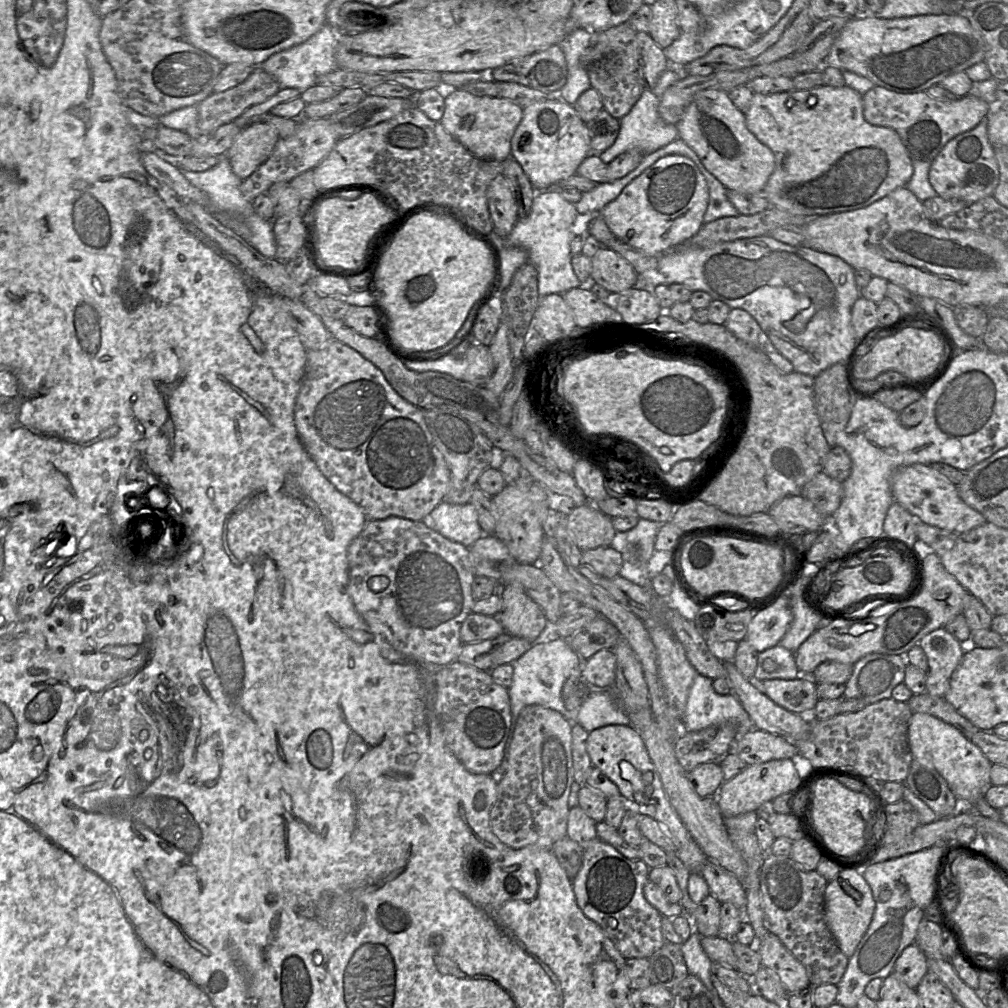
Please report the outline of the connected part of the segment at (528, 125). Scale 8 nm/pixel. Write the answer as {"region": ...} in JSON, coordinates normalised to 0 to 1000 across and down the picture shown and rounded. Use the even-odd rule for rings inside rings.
{"region":[[[554,96],[519,106],[519,116],[507,139],[507,156],[518,166],[532,189],[549,188],[557,180],[571,173],[577,160],[585,153],[582,123],[576,119],[568,104]]]}

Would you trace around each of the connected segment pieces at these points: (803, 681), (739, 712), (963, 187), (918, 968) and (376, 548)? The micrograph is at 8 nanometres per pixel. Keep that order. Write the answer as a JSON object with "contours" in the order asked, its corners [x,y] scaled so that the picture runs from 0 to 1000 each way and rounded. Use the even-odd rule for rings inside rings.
{"contours":[[[[805,671],[787,675],[763,674],[756,677],[756,687],[780,704],[801,709],[812,695],[810,679]]],[[[692,669],[684,685],[675,726],[692,725],[715,717],[730,717],[731,734],[748,722],[742,707],[725,687],[712,688],[707,675]]],[[[977,116],[965,128],[940,140],[923,162],[921,178],[930,193],[937,197],[949,197],[962,203],[984,194],[991,181],[991,168],[986,146],[979,133]]],[[[909,936],[900,938],[886,958],[889,969],[905,981],[911,978],[920,964],[920,950]]],[[[387,512],[377,516],[365,515],[360,526],[345,543],[344,570],[345,589],[355,608],[366,622],[377,629],[393,646],[420,660],[444,660],[453,655],[459,640],[456,624],[460,615],[468,607],[471,597],[468,589],[468,578],[472,570],[466,547],[462,542],[440,533],[435,527],[427,525],[419,516],[408,516],[395,512]]]]}

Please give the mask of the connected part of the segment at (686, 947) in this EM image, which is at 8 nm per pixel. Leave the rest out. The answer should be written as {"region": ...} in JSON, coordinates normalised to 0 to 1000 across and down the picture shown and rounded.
{"region":[[[688,924],[676,938],[676,943],[683,965],[693,970],[701,981],[708,983],[705,975],[707,953],[698,944],[695,930]]]}

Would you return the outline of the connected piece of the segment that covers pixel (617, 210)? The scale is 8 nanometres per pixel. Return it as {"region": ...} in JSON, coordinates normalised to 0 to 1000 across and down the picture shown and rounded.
{"region":[[[662,154],[623,183],[594,213],[612,237],[643,253],[657,253],[693,229],[702,202],[703,187],[689,162],[680,155]]]}

